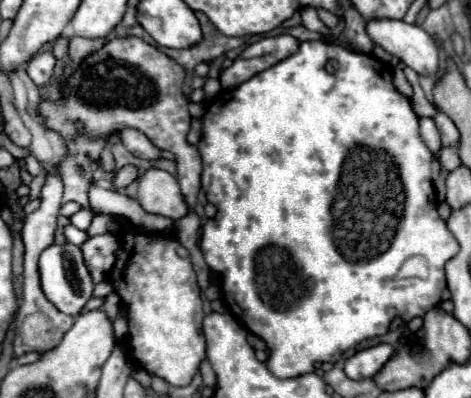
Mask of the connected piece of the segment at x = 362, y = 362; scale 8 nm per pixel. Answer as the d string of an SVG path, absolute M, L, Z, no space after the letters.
M380 343L368 349L356 351L352 357L346 359L344 371L350 379L356 379L356 381L370 379L384 367L384 363L392 357L392 353L394 353L394 347L388 343Z

